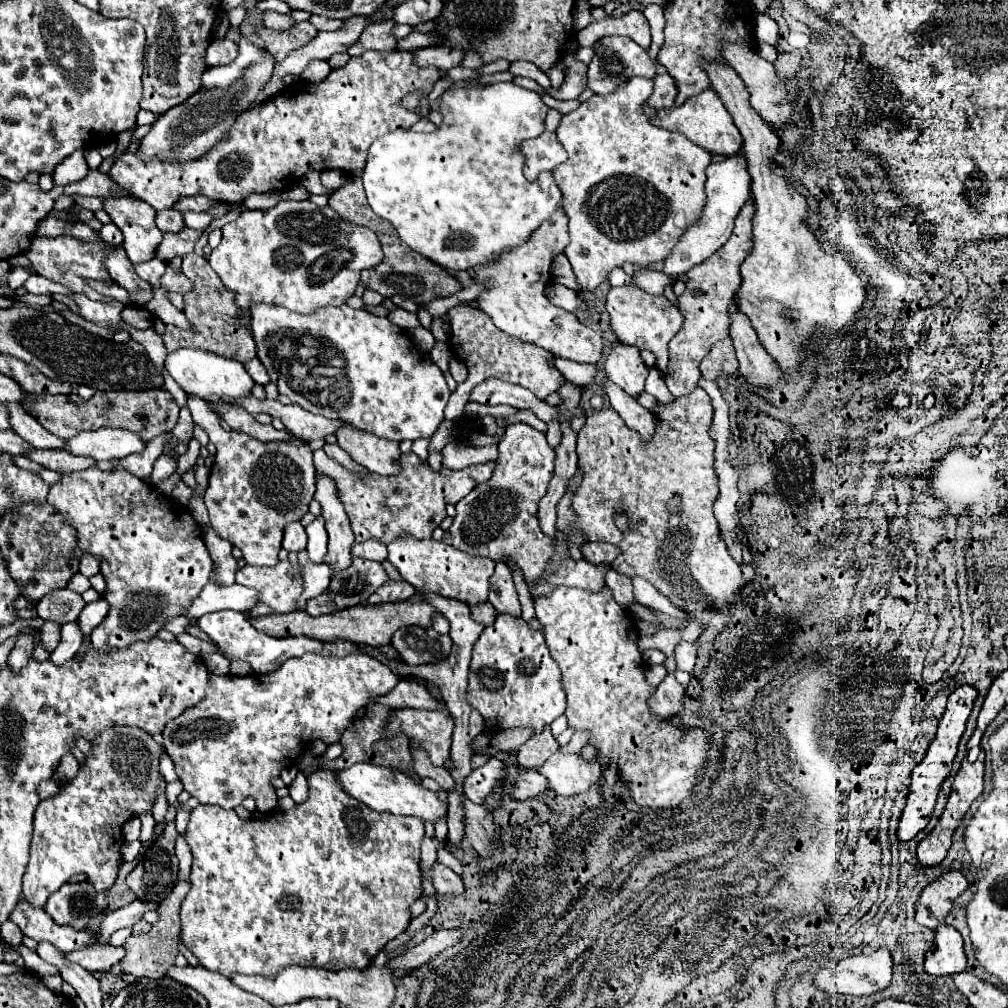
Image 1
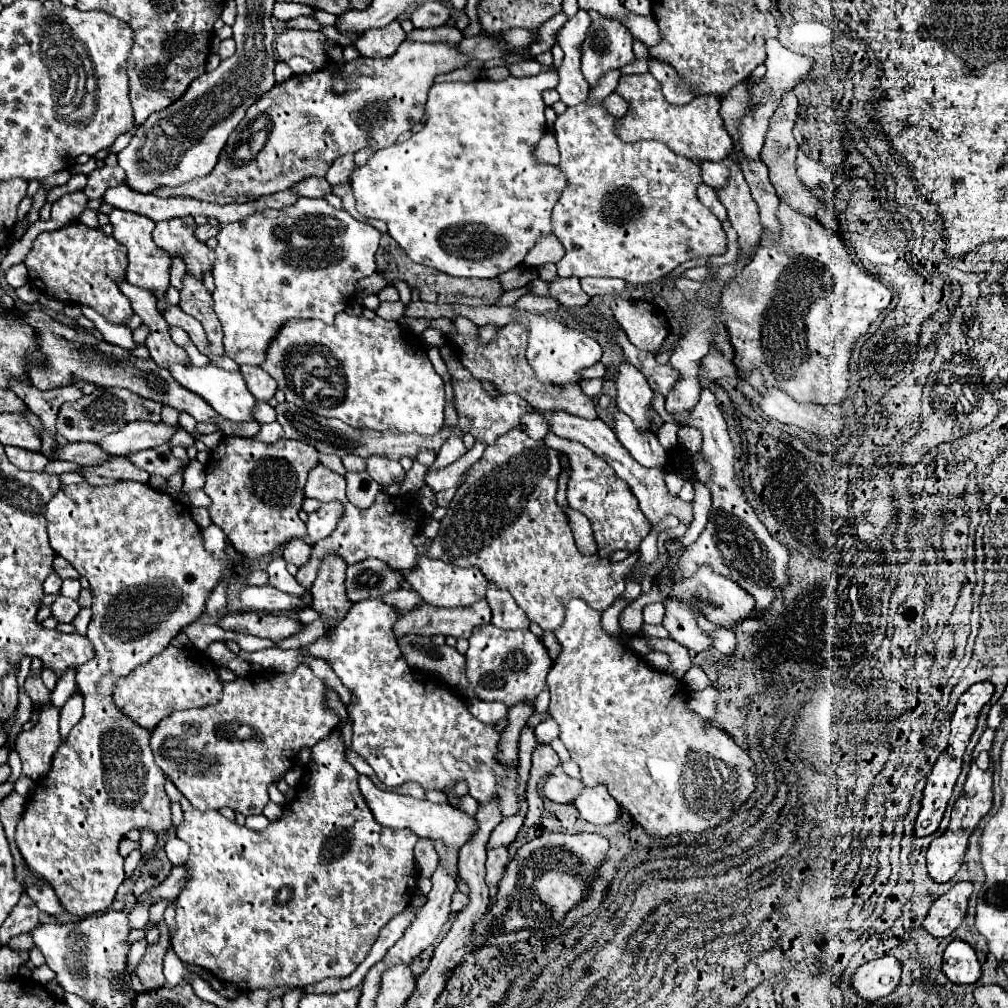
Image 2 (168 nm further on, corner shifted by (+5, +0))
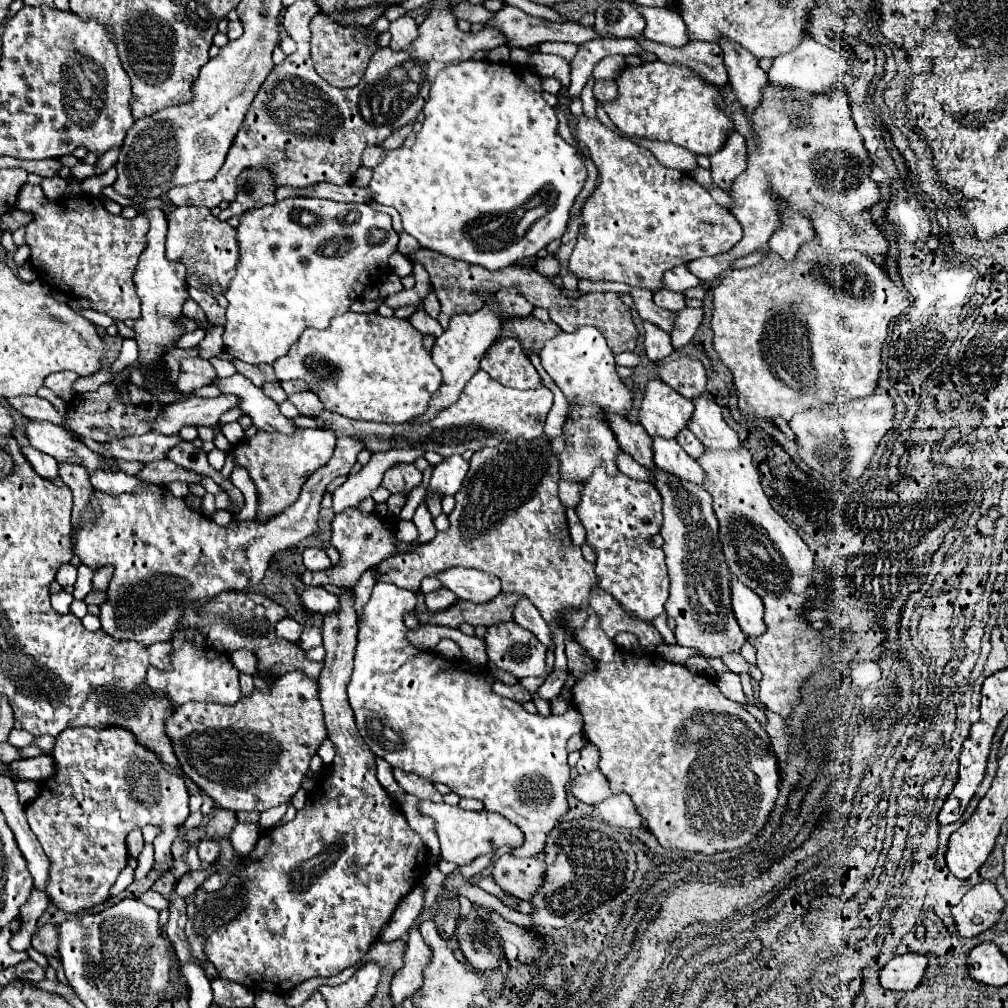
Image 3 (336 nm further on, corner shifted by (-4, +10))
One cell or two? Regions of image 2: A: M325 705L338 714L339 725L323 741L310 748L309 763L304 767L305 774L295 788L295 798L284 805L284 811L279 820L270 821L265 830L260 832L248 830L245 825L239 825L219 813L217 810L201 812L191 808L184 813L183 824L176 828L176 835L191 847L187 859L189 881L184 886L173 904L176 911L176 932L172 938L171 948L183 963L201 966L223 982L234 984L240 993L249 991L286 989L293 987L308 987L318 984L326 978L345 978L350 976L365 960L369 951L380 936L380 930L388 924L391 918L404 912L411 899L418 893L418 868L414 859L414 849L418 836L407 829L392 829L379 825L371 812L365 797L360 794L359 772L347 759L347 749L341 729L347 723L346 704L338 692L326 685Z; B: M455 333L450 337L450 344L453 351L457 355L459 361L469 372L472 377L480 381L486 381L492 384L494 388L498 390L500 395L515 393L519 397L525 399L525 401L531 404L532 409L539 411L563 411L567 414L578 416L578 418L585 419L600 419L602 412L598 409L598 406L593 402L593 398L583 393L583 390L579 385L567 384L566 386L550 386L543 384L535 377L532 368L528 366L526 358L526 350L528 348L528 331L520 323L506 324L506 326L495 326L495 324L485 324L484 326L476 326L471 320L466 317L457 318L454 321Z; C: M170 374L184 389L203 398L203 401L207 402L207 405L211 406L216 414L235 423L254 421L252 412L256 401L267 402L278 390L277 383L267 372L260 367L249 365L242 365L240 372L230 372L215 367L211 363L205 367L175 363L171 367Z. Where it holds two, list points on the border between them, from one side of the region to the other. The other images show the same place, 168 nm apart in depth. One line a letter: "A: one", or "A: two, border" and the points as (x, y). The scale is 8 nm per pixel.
A: one
B: two, border (478, 327), (477, 341), (483, 345), (493, 340), (500, 328)
C: two, border (240, 372), (246, 388), (256, 400)

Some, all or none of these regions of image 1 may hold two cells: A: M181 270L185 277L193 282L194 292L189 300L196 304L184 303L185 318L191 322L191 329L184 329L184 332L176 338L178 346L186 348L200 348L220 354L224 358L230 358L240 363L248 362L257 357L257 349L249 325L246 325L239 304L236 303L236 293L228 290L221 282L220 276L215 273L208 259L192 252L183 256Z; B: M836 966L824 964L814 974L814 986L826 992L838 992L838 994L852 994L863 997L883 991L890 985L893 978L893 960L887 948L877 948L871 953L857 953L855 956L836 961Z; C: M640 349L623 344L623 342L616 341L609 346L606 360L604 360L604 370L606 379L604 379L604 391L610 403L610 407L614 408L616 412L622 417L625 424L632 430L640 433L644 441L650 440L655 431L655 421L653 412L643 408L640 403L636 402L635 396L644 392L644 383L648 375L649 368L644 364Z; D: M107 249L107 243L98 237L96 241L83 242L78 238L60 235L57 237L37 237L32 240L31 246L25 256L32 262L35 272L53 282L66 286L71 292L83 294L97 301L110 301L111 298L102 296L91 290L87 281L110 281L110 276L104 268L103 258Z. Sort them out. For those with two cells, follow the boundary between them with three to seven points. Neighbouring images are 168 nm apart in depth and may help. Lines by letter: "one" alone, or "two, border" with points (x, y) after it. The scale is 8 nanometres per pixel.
A: one
B: one
C: two, border (606, 378), (620, 387), (634, 397)
D: one

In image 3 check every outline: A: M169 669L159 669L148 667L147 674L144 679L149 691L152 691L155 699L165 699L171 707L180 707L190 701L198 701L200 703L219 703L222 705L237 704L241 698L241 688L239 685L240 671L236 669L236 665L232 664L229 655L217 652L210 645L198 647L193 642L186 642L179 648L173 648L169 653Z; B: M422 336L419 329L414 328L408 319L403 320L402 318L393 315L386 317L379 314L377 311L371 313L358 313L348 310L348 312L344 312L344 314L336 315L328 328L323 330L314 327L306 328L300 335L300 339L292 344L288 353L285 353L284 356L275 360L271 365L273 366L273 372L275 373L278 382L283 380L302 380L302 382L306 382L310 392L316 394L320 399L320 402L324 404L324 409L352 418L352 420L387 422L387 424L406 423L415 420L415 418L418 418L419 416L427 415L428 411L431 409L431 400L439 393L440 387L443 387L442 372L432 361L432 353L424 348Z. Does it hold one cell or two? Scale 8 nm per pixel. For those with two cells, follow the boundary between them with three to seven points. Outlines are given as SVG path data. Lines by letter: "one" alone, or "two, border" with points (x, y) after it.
A: one
B: one

